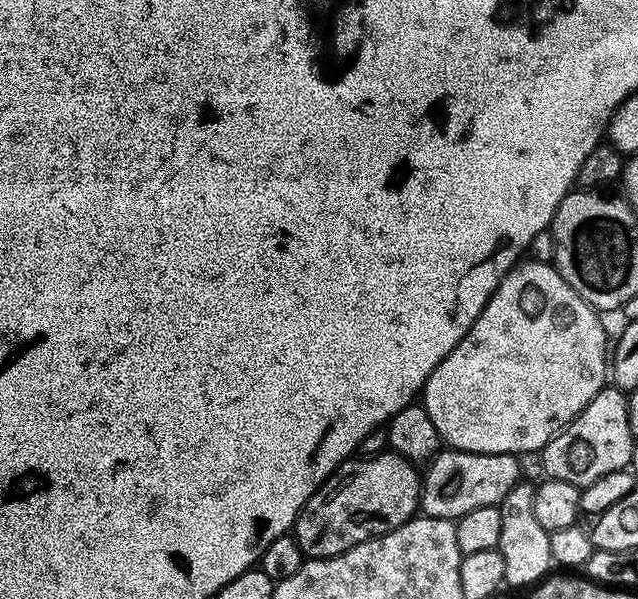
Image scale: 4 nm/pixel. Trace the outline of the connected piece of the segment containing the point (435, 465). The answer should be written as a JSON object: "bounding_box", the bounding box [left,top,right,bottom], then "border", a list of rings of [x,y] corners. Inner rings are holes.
{"bounding_box":[421,448,520,520],"border":[[[453,448],[440,449],[421,475],[421,513],[427,518],[457,520],[485,506],[497,507],[520,480],[518,462],[513,454],[477,454]]]}

